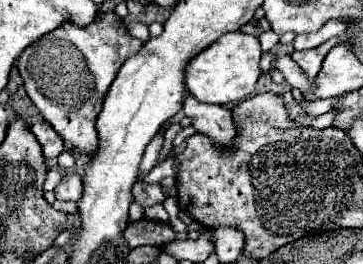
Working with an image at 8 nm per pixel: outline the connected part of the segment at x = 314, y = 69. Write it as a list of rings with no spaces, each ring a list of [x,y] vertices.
[[[339,37],[329,39],[329,41],[325,41],[323,45],[315,47],[315,49],[309,49],[309,51],[293,51],[291,57],[293,57],[293,61],[305,71],[305,75],[307,75],[309,79],[313,79],[313,77],[317,77],[325,55],[327,55],[329,49],[331,49],[333,45],[337,45],[337,43],[341,43]]]

